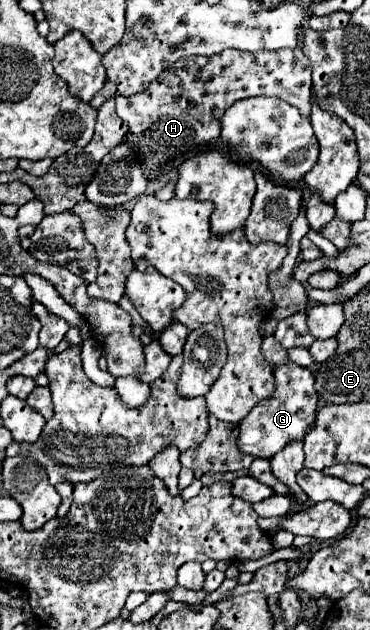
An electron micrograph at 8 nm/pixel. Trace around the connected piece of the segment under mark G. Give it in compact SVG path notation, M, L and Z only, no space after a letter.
M285 361L275 367L277 391L271 399L263 399L241 423L239 423L239 449L251 457L271 459L285 445L301 441L315 425L319 397L315 391L315 377L307 367L293 361Z

